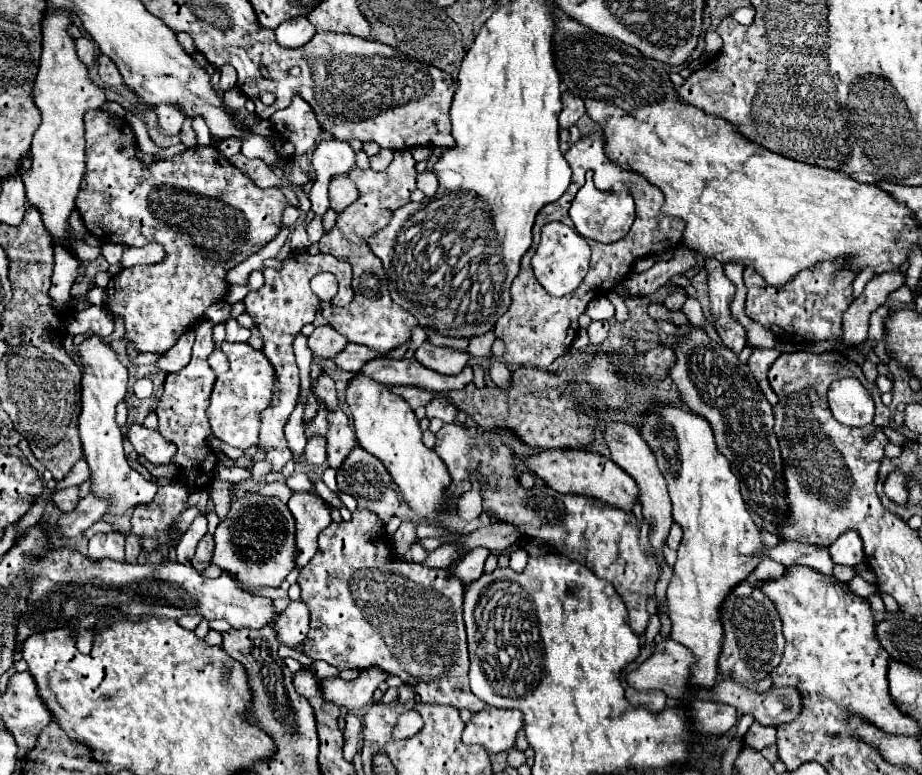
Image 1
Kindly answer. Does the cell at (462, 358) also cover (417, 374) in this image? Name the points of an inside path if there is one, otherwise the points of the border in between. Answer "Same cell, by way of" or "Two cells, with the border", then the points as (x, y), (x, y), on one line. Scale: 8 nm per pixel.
Two cells, with the border (414, 358), (421, 365), (423, 365), (423, 367), (427, 367), (427, 369), (431, 369), (431, 371), (438, 371), (443, 375), (458, 375), (467, 366)

